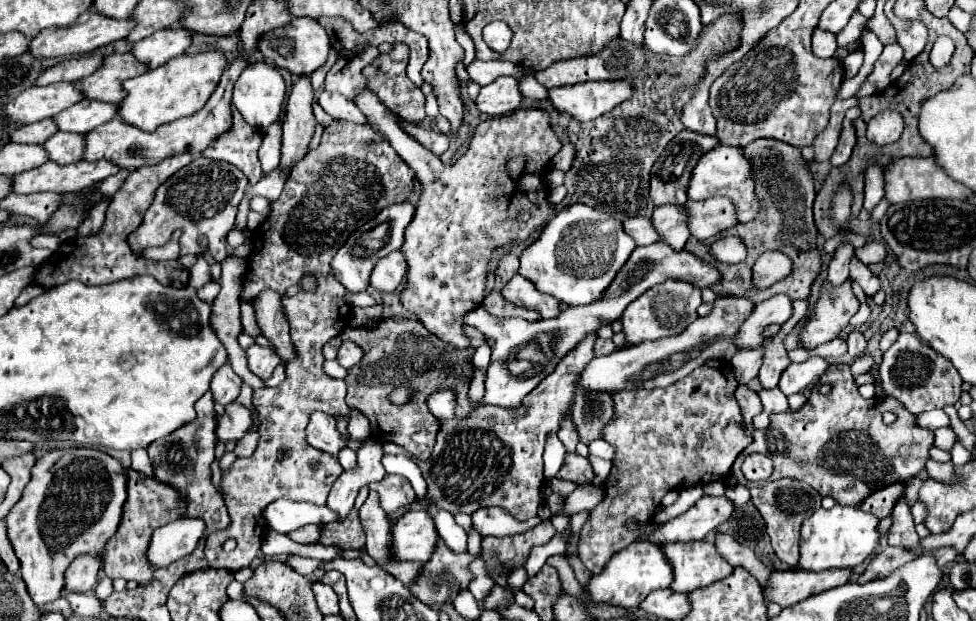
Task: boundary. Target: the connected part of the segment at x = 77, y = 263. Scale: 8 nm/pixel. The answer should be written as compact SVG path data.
M175 154L171 158L165 158L165 162L143 166L141 170L133 170L131 176L125 180L125 184L115 192L113 200L109 202L107 218L101 232L95 236L75 236L63 242L57 252L53 252L43 264L37 266L35 282L39 286L53 288L69 280L81 280L85 284L109 284L109 282L133 278L139 274L151 274L161 284L171 284L173 288L187 286L189 270L185 266L181 266L177 260L173 260L171 264L155 264L155 262L137 258L127 244L127 236L131 234L133 228L137 228L143 222L143 214L149 208L149 202L153 202L153 194L157 186L165 182L165 178L175 174L179 168L189 164L191 160L193 160L191 154Z

